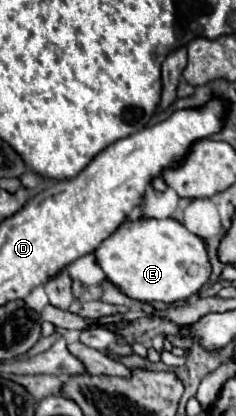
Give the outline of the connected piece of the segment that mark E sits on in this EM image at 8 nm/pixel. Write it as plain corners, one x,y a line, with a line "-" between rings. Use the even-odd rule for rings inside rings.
136,220
122,224
110,238
106,238
94,252
98,266
108,280
124,294
142,302
172,304
196,294
210,278
210,260
206,244
196,234
188,232
178,220
-
198,264
198,276
190,276
188,268

